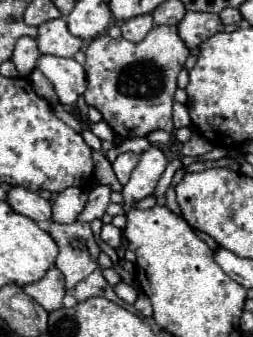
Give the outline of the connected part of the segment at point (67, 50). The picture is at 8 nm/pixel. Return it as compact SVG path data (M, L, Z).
M62 17L50 19L38 27L38 49L56 57L74 57L82 47L82 39L72 35Z

